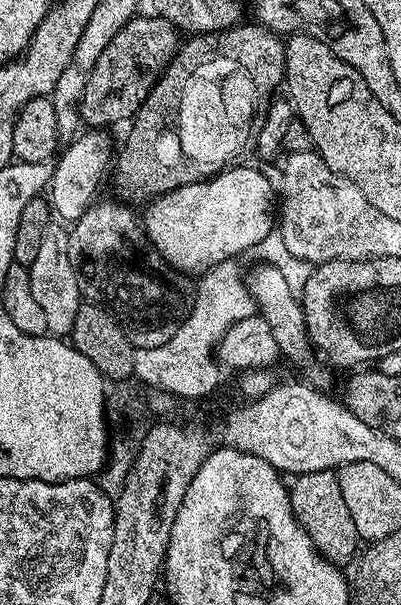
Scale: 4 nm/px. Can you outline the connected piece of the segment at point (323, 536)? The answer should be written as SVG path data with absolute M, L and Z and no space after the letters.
M326 469L301 473L294 478L295 486L289 489L291 509L295 512L297 523L313 539L315 550L327 561L340 567L346 566L351 556L356 556L361 542L357 535L357 527L353 527L353 519L349 516L349 507L345 507L345 499L341 496L341 483L338 472Z

